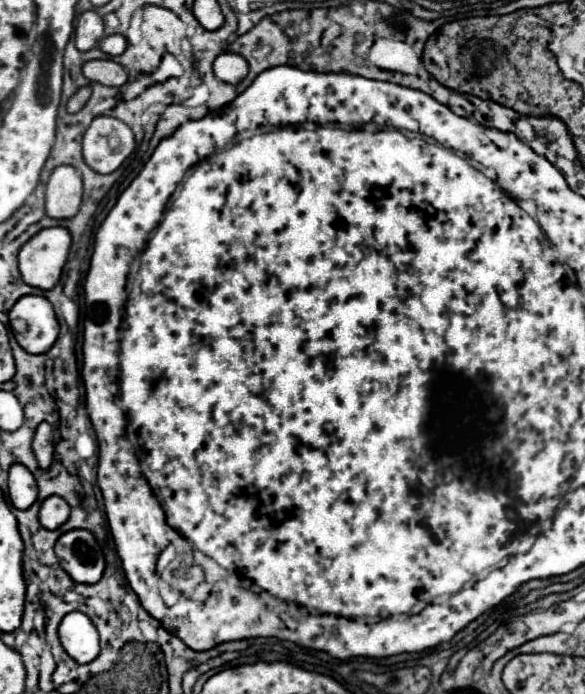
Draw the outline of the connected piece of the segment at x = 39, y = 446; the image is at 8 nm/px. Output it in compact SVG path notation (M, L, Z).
M39 423L35 435L33 435L33 453L37 457L39 467L47 469L53 461L53 431L49 423Z

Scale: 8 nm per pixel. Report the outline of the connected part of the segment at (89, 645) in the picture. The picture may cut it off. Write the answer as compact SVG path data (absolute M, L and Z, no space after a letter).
M67 613L59 625L59 639L77 663L91 663L99 655L99 633L85 613Z

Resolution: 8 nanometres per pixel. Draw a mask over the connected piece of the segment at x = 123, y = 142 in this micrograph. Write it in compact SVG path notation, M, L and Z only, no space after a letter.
M99 115L83 135L83 159L97 173L113 173L135 149L133 131L119 119Z

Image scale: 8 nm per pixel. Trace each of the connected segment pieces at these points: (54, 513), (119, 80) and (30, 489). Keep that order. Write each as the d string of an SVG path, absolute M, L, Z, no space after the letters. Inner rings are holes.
M53 495L41 503L39 521L45 529L51 529L51 531L59 529L67 519L69 519L69 505L65 499Z
M95 59L95 61L87 61L83 65L83 75L91 81L91 83L103 83L109 87L121 87L123 83L127 83L127 71L123 69L123 65L115 63L113 59Z
M21 463L11 465L9 469L9 497L17 509L27 509L37 501L37 483Z

